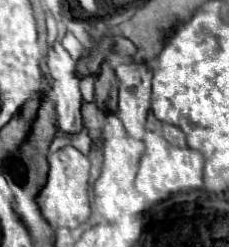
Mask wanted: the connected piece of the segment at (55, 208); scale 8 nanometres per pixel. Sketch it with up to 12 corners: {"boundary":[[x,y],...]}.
{"boundary":[[49,154],[37,204],[51,228],[77,228],[89,210],[89,158]]}

